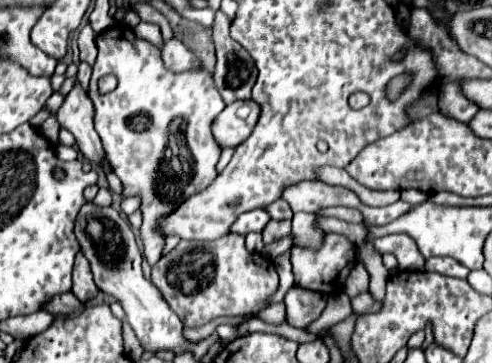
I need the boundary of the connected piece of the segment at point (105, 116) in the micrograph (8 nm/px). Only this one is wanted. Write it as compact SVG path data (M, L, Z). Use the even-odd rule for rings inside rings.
M118 23L102 31L96 37L96 45L98 45L98 59L94 63L94 73L88 89L96 109L94 127L102 139L112 171L122 181L122 187L124 187L122 197L138 197L142 201L140 237L144 245L144 257L150 265L154 265L162 257L162 249L164 249L164 235L158 231L158 221L162 217L168 217L172 211L176 211L176 207L180 207L180 203L184 203L188 197L208 187L208 183L212 183L212 179L216 177L220 147L218 143L214 143L210 125L226 105L220 99L220 93L214 87L214 79L204 69L204 65L182 73L168 71L162 63L160 49L150 41L138 37L128 25ZM104 75L116 75L118 79L118 87L106 95L98 91L98 79Z

